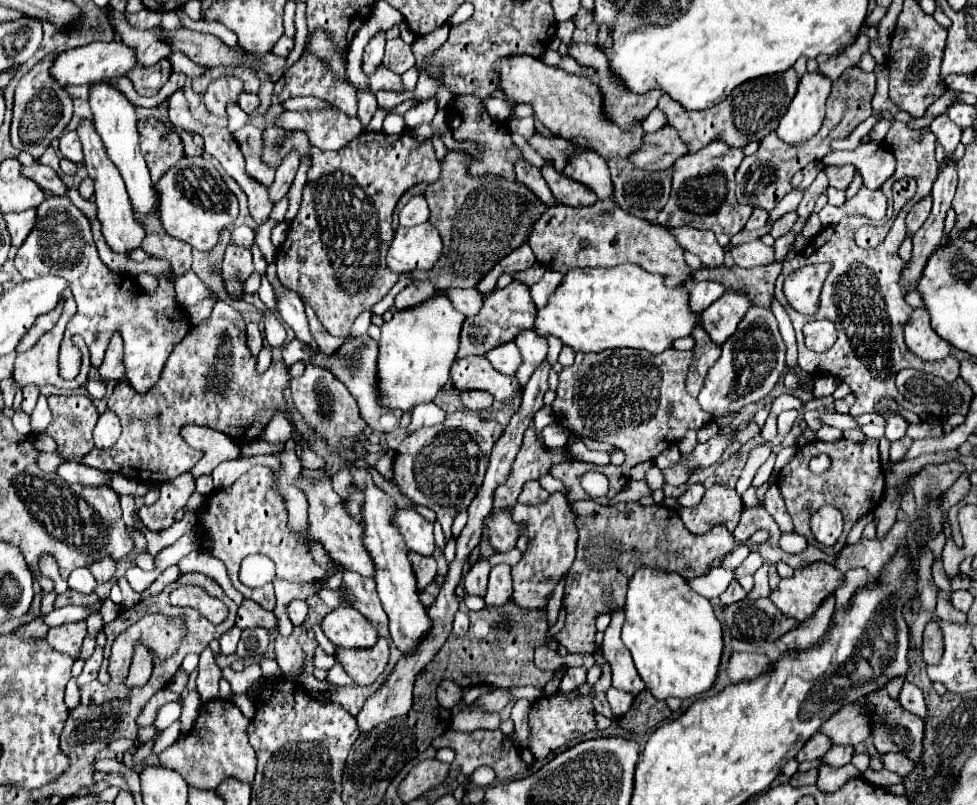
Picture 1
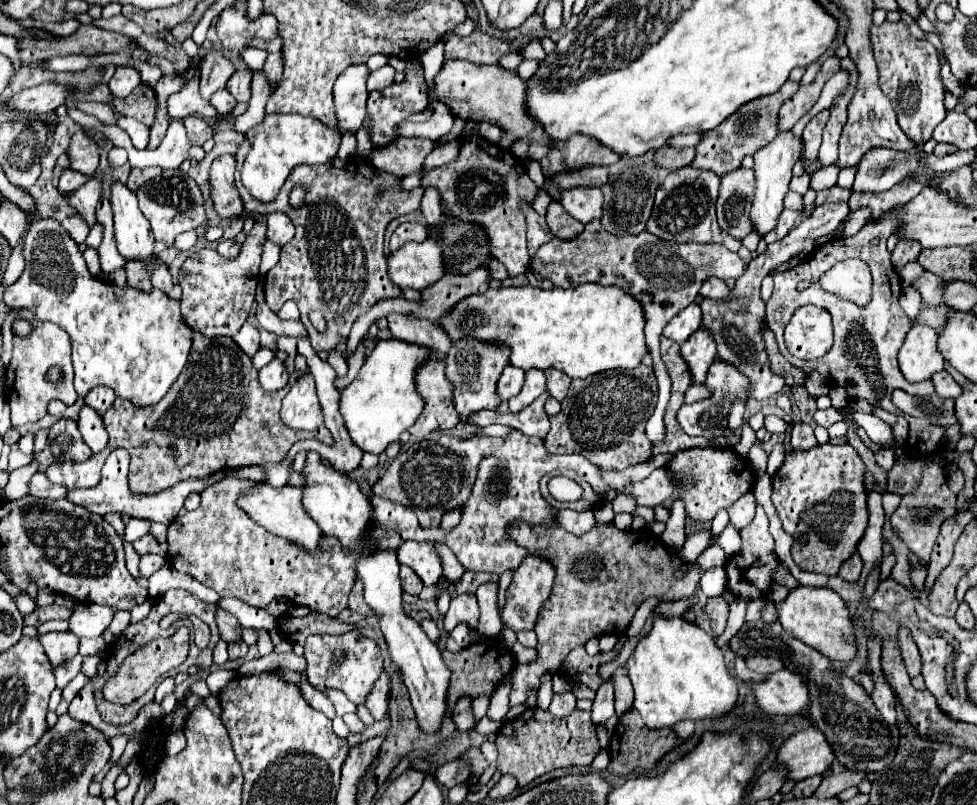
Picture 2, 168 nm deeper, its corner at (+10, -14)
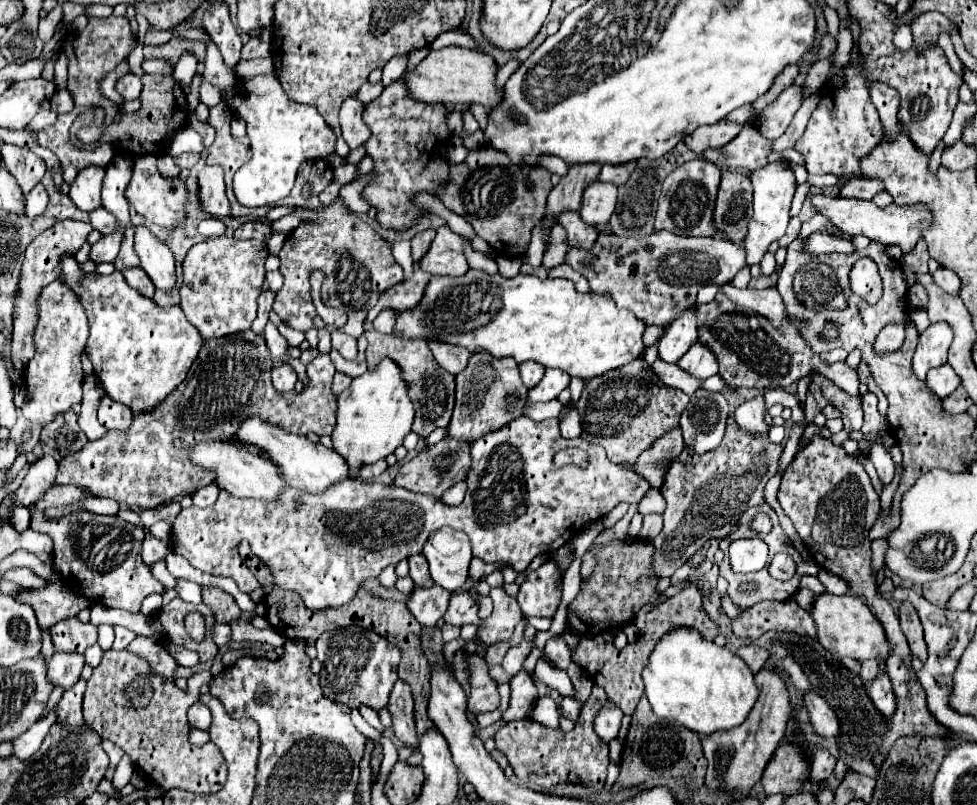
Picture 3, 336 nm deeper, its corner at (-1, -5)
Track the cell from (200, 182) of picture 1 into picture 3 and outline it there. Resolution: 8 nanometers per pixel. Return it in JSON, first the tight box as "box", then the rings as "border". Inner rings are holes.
{"box":[125,153,189,229],"border":[[[147,153],[147,155],[141,155],[135,159],[133,177],[131,177],[131,183],[125,191],[125,197],[135,207],[137,213],[141,213],[147,221],[161,225],[165,229],[177,229],[187,221],[185,207],[189,203],[189,191],[185,187],[185,181],[179,177],[173,177],[173,179],[163,177],[157,171],[157,161],[155,161],[153,153]]]}

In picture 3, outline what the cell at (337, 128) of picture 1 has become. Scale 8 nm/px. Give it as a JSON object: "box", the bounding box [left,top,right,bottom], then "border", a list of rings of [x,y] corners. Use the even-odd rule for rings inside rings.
{"box":[229,75,337,207],"border":[[[275,75],[255,77],[247,81],[238,76],[236,79],[237,87],[229,107],[233,113],[237,112],[241,119],[247,121],[253,157],[247,165],[241,167],[241,171],[235,173],[233,191],[241,205],[263,207],[269,203],[277,203],[291,193],[297,169],[303,161],[323,159],[335,153],[337,137],[319,115],[319,111],[315,111],[315,107],[291,101]]]}

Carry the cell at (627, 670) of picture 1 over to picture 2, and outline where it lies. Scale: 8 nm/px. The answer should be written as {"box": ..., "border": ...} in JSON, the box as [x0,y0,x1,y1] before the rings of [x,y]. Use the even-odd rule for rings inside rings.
{"box":[591,680,615,749],"border":[[[608,680],[606,684],[602,684],[596,692],[591,710],[591,720],[596,726],[598,732],[598,741],[602,749],[607,749],[611,740],[611,735],[606,732],[606,722],[608,718],[615,715],[615,696],[612,682]]]}

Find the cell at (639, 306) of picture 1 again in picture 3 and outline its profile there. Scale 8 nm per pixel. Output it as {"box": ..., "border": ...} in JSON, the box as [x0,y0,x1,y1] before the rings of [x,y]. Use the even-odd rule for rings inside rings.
{"box":[395,269,645,379],"border":[[[469,269],[465,275],[461,277],[431,277],[431,283],[427,285],[423,303],[419,303],[419,307],[415,307],[413,311],[403,311],[397,315],[397,323],[395,323],[395,331],[403,333],[403,335],[411,335],[411,337],[423,337],[423,339],[439,339],[445,343],[453,343],[453,345],[461,345],[467,347],[469,351],[477,351],[477,349],[485,349],[489,353],[493,353],[495,357],[513,357],[517,363],[525,363],[525,361],[537,361],[543,367],[559,367],[563,371],[567,371],[571,377],[581,377],[581,379],[591,379],[593,375],[603,375],[609,369],[617,369],[623,367],[631,361],[635,361],[637,357],[643,355],[645,345],[643,345],[643,331],[645,331],[645,323],[641,319],[637,319],[629,309],[619,309],[615,305],[615,301],[611,299],[609,293],[579,293],[575,289],[575,285],[569,279],[545,279],[541,281],[535,275],[517,275],[513,279],[505,279],[503,275],[489,275],[485,271],[475,271]]]}

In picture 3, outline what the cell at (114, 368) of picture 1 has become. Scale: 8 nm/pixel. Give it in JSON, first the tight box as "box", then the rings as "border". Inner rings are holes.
{"box":[99,397,131,429],"border":[[[103,397],[99,405],[99,421],[107,429],[127,429],[131,423],[131,411],[119,401],[113,401],[111,397]]]}

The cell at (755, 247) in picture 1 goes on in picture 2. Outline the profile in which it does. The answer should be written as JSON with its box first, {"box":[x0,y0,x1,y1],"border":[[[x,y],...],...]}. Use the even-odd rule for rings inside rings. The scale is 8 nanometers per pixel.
{"box":[530,220,746,358],"border":[[[600,220],[590,222],[574,240],[552,238],[546,242],[530,260],[530,268],[540,276],[550,278],[554,286],[560,288],[576,288],[586,282],[596,282],[600,286],[620,286],[630,296],[636,296],[644,308],[644,336],[652,358],[660,358],[658,338],[668,320],[694,302],[700,284],[704,284],[706,278],[716,276],[728,280],[740,278],[746,272],[746,264],[740,256],[722,244],[672,244],[650,232],[614,236],[602,228]]]}

